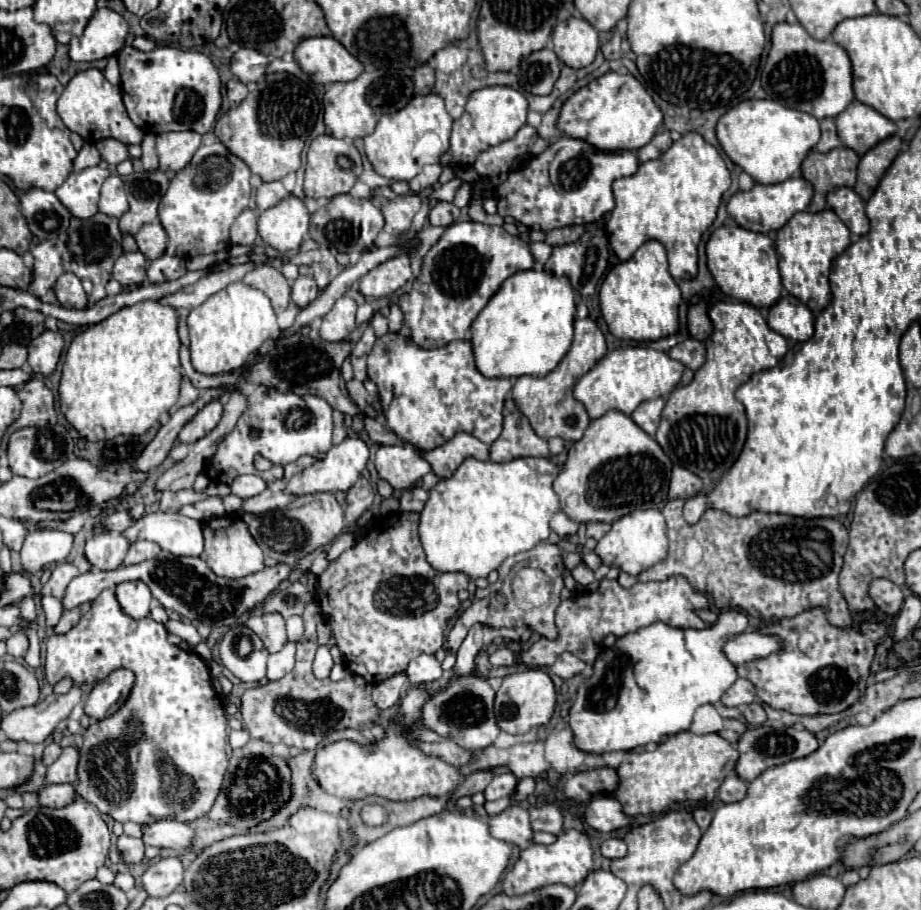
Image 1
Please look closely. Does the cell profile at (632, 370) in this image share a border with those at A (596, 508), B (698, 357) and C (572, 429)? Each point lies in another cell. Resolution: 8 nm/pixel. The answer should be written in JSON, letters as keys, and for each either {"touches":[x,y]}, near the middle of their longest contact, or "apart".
{"A":{"touches":[611,410]},"B":{"touches":[676,360]},"C":{"touches":[578,380]}}

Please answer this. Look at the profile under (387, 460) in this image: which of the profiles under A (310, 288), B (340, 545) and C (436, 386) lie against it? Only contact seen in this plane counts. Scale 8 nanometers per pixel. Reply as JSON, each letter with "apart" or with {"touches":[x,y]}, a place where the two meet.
{"A":"apart","B":"apart","C":{"touches":[413,445]}}

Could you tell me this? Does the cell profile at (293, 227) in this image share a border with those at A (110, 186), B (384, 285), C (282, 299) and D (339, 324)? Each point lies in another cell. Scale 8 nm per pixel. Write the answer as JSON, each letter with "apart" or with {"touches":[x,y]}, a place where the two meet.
{"A":"apart","B":"apart","C":"apart","D":"apart"}

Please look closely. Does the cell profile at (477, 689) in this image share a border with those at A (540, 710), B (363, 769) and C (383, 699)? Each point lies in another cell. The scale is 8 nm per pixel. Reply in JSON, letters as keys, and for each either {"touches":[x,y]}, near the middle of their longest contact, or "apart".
{"A":{"touches":[493,710]},"B":{"touches":[421,709]},"C":"apart"}

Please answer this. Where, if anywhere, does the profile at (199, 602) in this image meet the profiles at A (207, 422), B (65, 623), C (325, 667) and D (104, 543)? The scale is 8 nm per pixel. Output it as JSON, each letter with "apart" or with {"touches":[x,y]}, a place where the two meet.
{"A":"apart","B":{"touches":[71,608]},"C":"apart","D":{"touches":[106,570]}}

